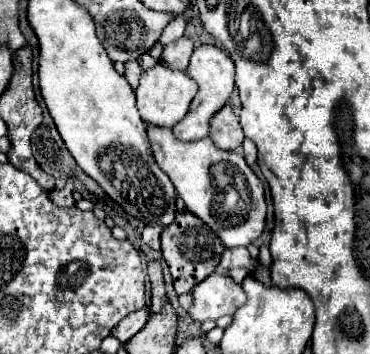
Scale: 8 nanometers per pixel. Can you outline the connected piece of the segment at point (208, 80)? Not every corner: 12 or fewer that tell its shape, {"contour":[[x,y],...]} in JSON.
{"contour":[[217,46],[193,50],[185,74],[197,82],[179,140],[209,136],[229,102],[235,64]]}

